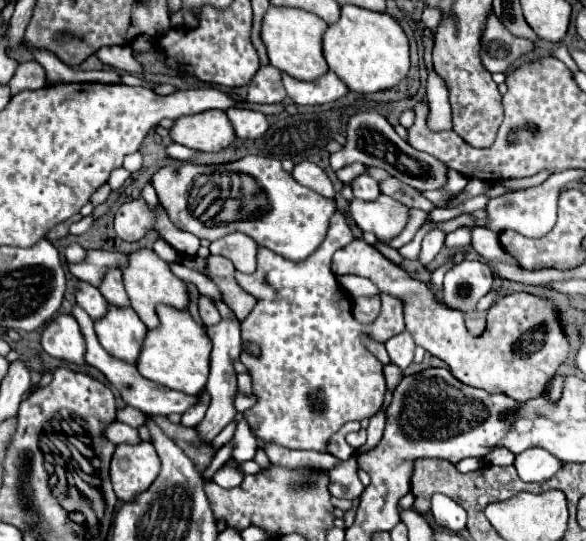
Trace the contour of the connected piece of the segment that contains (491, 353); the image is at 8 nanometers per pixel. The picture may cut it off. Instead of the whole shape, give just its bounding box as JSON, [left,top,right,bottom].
[332,240,568,402]

